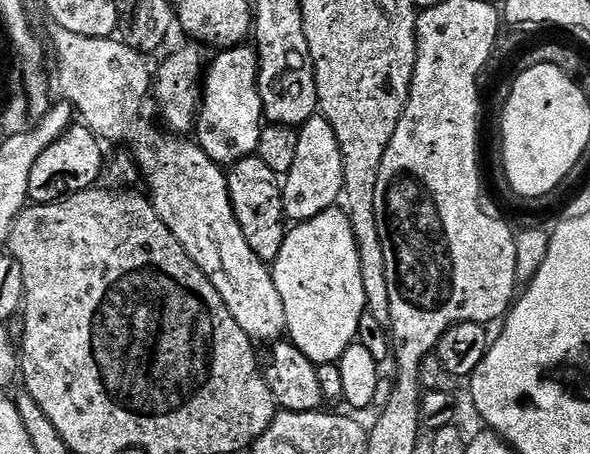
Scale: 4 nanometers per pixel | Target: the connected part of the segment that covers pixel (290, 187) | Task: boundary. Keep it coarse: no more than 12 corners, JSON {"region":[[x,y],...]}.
{"region":[[323,115],[297,130],[281,184],[292,223],[331,210],[344,189],[341,149]]}

